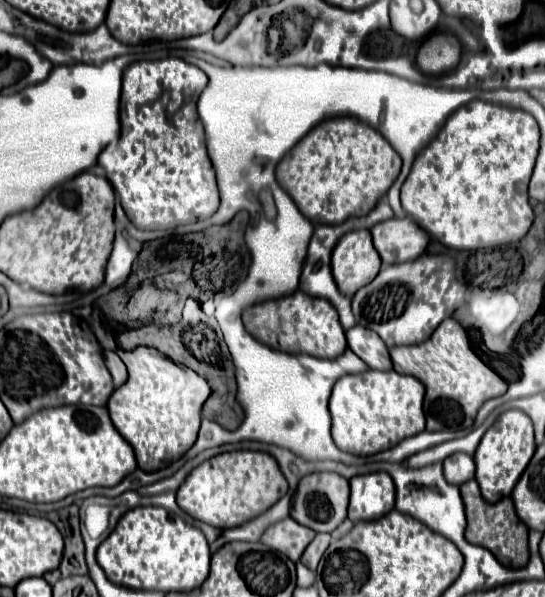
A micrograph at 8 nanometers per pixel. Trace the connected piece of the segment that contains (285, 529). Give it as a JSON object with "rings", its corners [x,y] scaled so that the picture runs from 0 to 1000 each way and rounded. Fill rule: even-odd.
{"rings":[[[521,868],[521,871],[506,874],[503,881],[495,881],[481,894],[477,908],[495,915],[499,921],[525,928],[536,941],[547,941],[554,925],[561,921],[561,915],[572,908],[576,898],[580,898],[576,888],[539,874],[536,868]]]}

